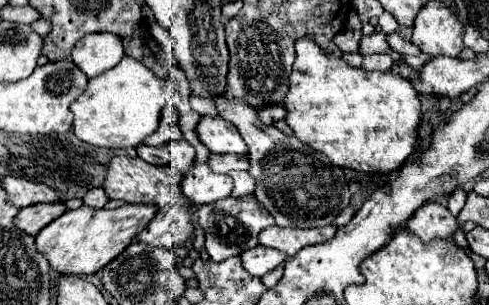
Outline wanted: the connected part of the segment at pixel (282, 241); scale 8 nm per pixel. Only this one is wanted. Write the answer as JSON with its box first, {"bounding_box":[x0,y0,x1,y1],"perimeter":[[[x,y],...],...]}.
{"bounding_box":[258,225,338,257],"perimeter":[[[272,225],[258,235],[258,243],[264,247],[278,249],[286,253],[288,257],[292,257],[306,245],[316,245],[316,243],[324,243],[332,239],[336,229],[338,229],[336,225],[326,225],[316,229],[286,229],[286,227]]]}

